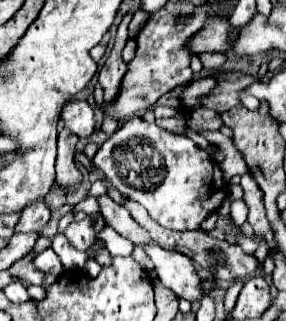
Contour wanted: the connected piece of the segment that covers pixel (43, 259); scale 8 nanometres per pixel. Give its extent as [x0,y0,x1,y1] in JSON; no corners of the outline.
[33,248,63,276]

